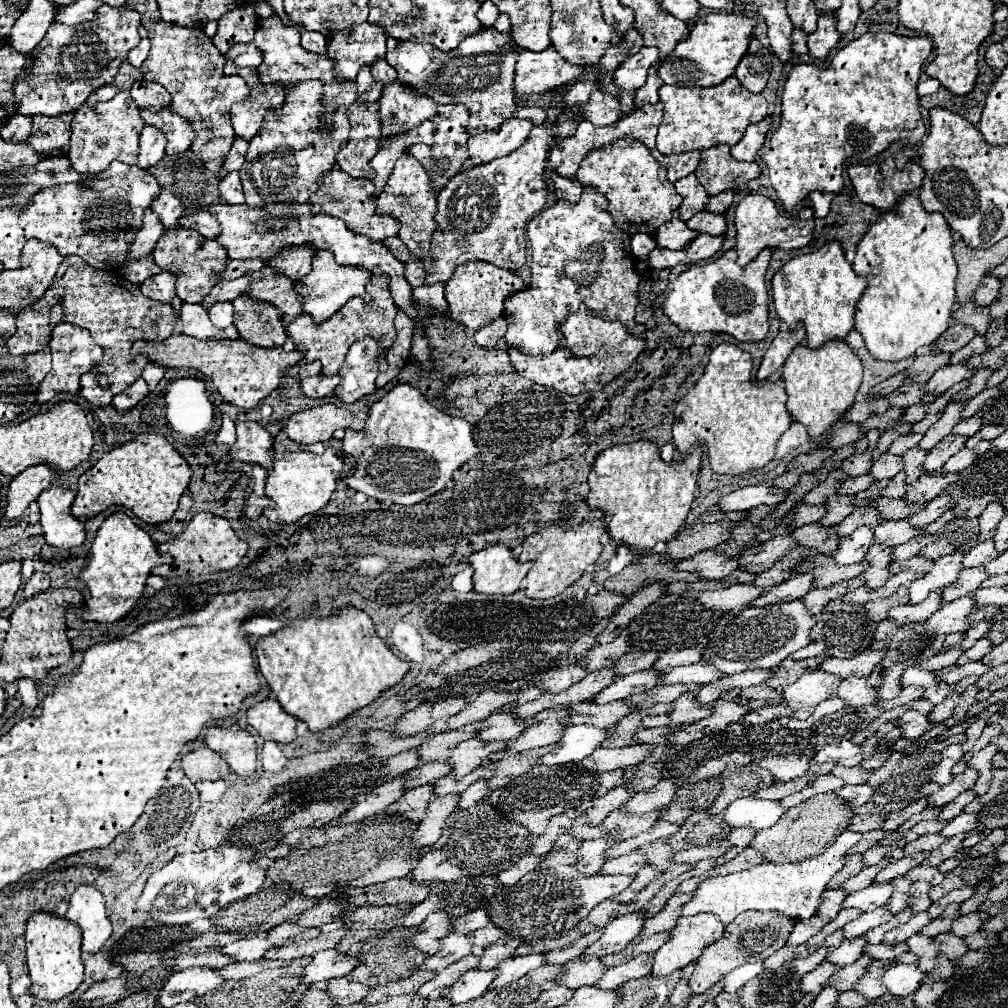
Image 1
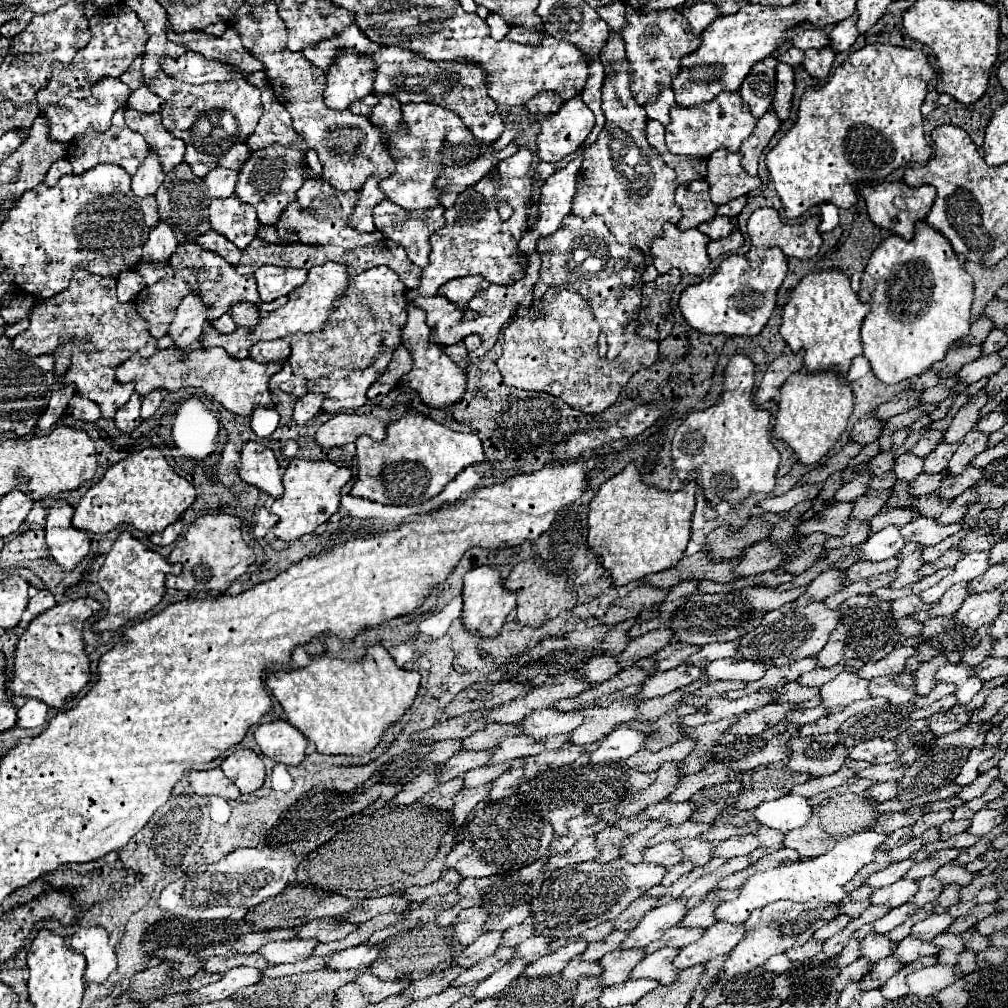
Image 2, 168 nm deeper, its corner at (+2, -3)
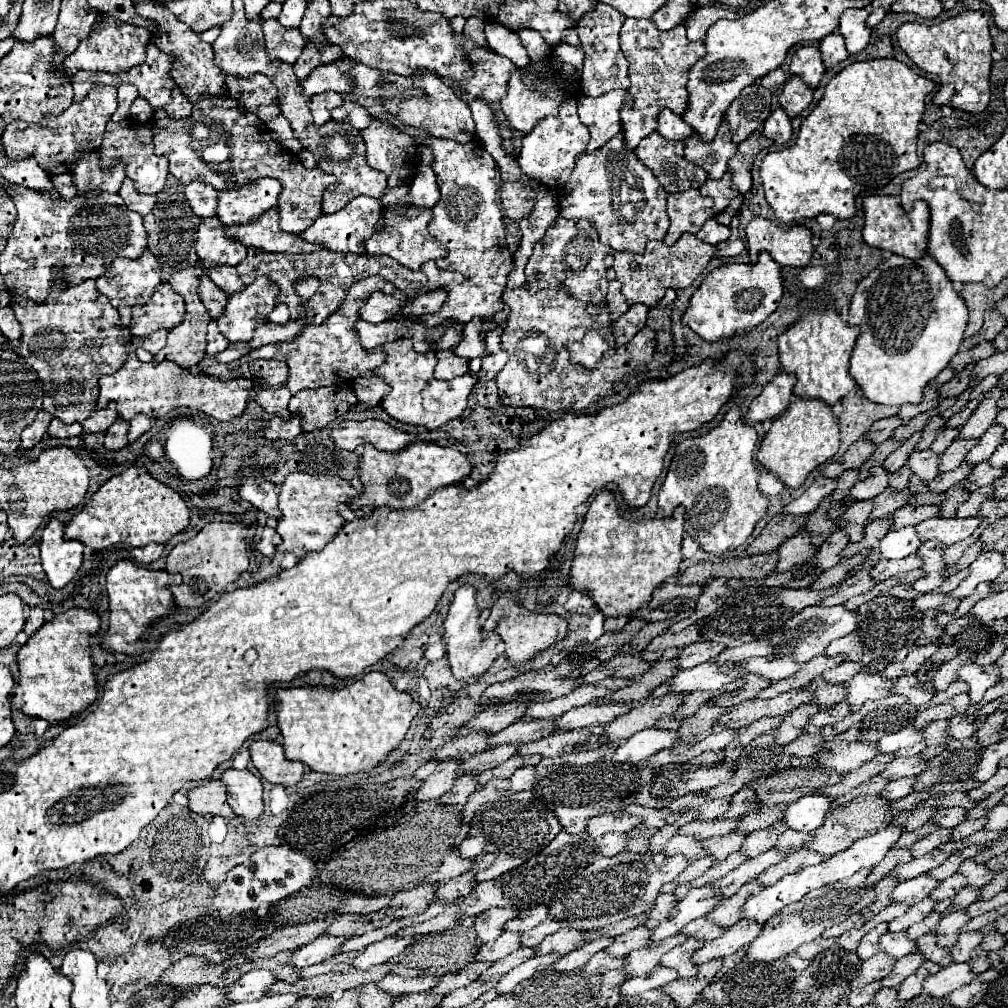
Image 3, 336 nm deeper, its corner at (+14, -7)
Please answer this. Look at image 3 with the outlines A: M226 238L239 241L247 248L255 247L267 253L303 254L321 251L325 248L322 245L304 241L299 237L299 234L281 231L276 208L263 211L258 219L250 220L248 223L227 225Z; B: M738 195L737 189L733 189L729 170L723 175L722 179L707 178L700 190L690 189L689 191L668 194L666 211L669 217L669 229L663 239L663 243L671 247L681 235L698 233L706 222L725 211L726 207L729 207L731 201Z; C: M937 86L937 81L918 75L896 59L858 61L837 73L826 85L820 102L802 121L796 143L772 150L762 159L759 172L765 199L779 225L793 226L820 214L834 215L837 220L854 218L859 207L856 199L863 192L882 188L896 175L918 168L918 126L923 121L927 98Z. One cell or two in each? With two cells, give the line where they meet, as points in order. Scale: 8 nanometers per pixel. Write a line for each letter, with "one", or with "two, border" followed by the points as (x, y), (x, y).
A: one
B: two, border (699, 190), (704, 196), (708, 196), (713, 201), (712, 209), (715, 214)
C: one

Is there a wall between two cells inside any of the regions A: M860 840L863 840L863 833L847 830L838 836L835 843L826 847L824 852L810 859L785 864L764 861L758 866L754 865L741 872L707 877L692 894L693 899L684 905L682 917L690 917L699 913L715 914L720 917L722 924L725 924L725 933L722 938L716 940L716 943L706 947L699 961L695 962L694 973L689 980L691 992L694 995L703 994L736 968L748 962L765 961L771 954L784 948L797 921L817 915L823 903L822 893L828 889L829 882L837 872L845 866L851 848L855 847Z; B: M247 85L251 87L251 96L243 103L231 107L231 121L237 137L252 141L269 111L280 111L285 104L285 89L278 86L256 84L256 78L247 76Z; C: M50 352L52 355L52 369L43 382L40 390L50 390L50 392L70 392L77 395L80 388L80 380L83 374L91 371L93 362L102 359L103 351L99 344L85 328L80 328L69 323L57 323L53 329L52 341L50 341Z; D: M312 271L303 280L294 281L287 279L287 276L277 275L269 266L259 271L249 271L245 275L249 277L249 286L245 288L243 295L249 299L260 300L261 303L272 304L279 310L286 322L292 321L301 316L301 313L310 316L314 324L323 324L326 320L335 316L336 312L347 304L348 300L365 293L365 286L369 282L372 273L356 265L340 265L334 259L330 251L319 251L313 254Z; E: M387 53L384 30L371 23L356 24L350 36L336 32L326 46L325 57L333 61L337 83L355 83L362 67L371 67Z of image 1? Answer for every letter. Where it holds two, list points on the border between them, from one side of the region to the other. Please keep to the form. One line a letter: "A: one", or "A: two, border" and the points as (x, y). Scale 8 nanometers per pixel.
A: two, border (798, 919), (776, 909), (750, 909), (739, 913), (725, 925)
B: one
C: one
D: two, border (296, 284), (294, 290), (301, 300), (302, 312)
E: one

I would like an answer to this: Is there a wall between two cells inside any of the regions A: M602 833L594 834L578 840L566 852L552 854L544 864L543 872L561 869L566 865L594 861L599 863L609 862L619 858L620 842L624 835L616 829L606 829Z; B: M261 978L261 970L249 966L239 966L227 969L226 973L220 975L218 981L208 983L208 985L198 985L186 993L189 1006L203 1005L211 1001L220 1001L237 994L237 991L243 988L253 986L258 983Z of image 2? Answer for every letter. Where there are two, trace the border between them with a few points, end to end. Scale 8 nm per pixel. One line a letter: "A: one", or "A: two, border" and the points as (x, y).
A: two, border (593, 836), (599, 848), (599, 852), (593, 860)
B: one

